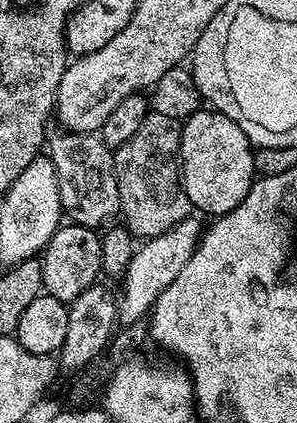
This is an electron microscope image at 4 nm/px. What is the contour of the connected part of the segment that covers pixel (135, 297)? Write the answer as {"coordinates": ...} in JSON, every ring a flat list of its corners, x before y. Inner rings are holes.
{"coordinates":[[188,218,177,222,173,230,165,230,165,234,154,236,151,240,143,240,136,247,133,258,127,267,127,273,121,278,123,284,123,296,117,300,117,320,120,325,129,325,144,318,150,313,151,307,157,302,159,295,181,274,181,269,185,267,185,262,193,258,197,250,199,240,205,231,204,225,198,224,195,218]]}

